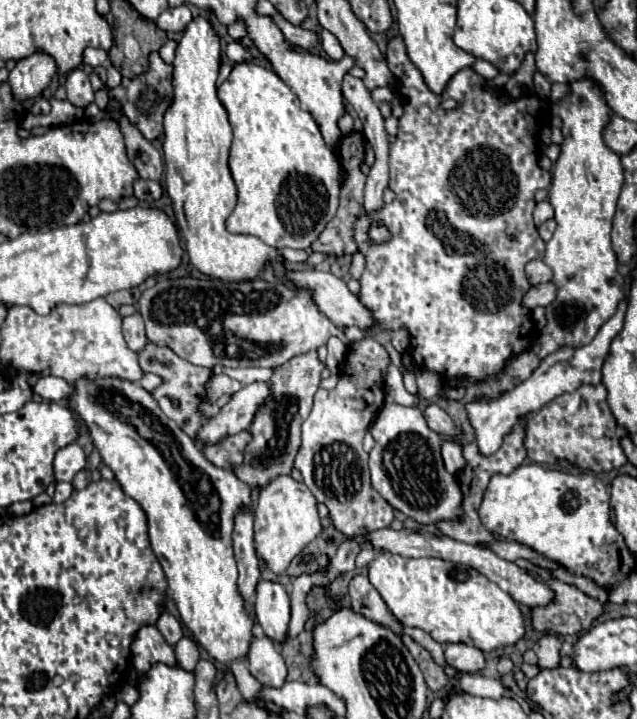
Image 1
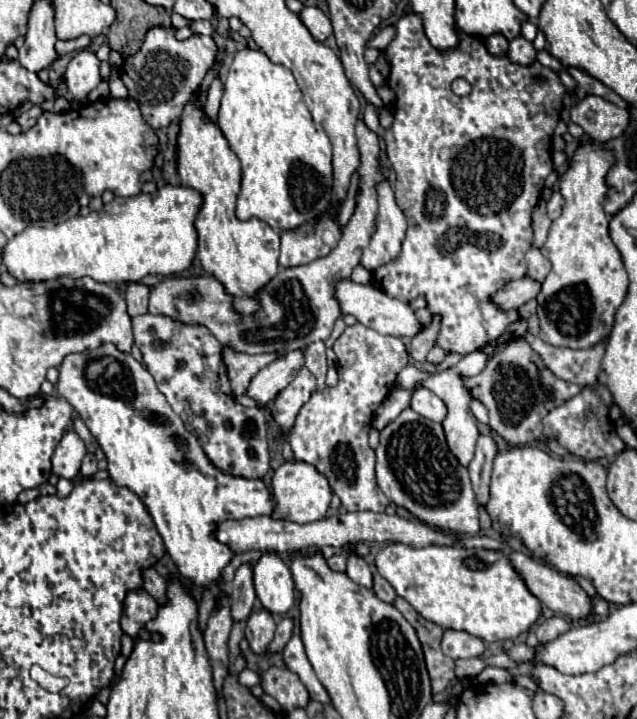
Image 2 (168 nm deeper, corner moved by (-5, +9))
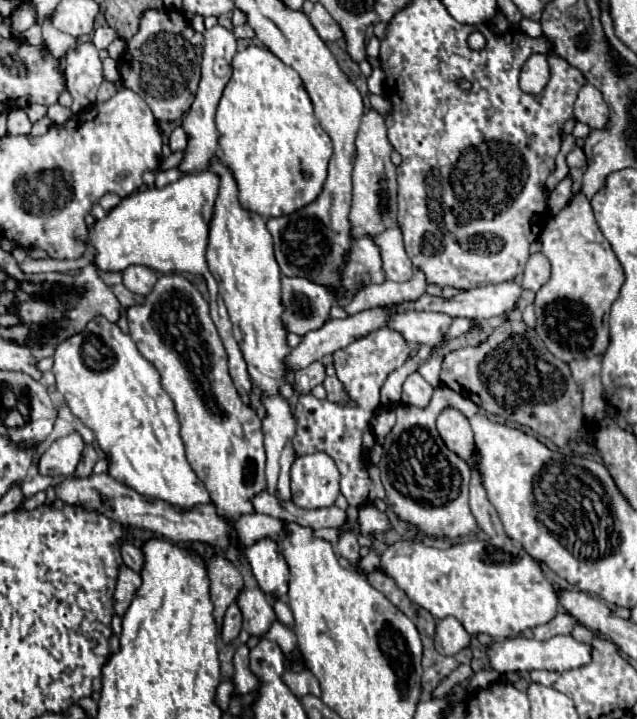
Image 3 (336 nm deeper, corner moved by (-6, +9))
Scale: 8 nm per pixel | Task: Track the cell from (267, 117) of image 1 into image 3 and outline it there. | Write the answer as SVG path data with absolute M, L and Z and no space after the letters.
M248 46L234 56L232 78L226 84L218 104L216 126L220 132L218 144L222 148L222 158L240 188L242 208L264 218L278 218L302 210L320 196L332 156L332 140L316 122L312 102L296 70L282 64L268 48Z

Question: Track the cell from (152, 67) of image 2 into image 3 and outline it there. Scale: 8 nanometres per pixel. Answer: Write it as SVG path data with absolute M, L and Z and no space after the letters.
M148 10L140 20L138 34L118 58L122 84L136 92L152 110L158 122L182 118L194 102L200 82L204 36L194 32L178 10Z

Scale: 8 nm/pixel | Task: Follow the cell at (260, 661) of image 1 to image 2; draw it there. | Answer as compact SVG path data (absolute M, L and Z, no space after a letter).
M259 610L253 612L247 618L247 626L245 626L245 638L249 640L249 646L255 654L263 654L267 650L267 646L273 640L275 634L275 616L269 610Z

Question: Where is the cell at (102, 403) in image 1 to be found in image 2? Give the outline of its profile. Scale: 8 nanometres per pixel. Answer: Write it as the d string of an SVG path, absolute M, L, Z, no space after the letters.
M101 344L101 348L89 352L65 356L59 366L59 380L55 388L59 396L75 408L89 432L97 438L109 464L109 478L117 486L125 486L135 492L145 504L165 542L167 552L179 568L179 574L187 580L199 586L209 586L219 578L221 570L233 558L229 546L215 540L213 532L219 522L241 520L245 516L273 514L275 502L263 480L237 478L223 474L219 468L215 468L201 450L197 438L185 428L173 408L169 408L165 396L157 390L153 376L131 354L117 350L115 344Z

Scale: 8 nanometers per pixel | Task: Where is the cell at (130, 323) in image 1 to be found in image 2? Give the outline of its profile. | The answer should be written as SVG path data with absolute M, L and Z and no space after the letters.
M129 282L125 288L125 300L129 306L129 316L139 316L147 312L151 286L145 286L141 282Z

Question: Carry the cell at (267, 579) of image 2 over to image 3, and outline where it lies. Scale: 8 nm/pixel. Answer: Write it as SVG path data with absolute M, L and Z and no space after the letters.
M258 540L254 548L244 552L244 558L264 594L272 598L284 598L288 594L288 564L274 540Z

